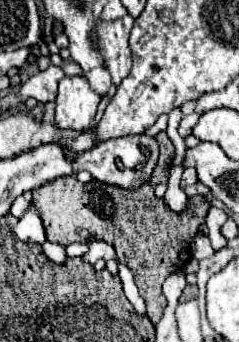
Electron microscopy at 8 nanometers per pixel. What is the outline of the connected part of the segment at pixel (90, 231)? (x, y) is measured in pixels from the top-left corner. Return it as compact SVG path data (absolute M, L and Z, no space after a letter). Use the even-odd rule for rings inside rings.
M74 175L58 177L54 181L44 183L38 189L34 189L32 191L32 205L36 207L40 219L46 227L48 241L54 241L60 245L70 245L70 243L84 241L84 239L102 239L102 241L110 243L116 249L118 261L124 261L130 265L136 285L140 289L140 295L146 301L146 315L154 325L158 323L158 319L162 317L162 309L166 307L166 299L162 295L162 283L166 281L166 277L170 273L182 269L190 261L190 257L192 257L190 239L198 233L198 227L206 221L206 215L210 209L210 201L204 195L194 195L194 197L190 197L186 211L176 213L166 205L166 201L162 197L154 195L154 185L150 181L140 185L138 189L122 189L122 187L100 183L100 181L80 183ZM148 295L162 295L162 299L148 301Z

